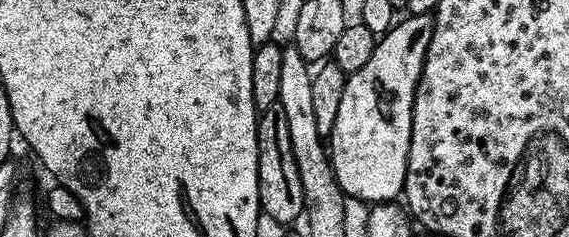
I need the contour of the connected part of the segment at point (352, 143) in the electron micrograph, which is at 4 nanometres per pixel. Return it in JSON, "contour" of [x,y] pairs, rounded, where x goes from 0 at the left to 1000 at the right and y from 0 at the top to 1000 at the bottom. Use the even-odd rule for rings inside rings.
{"contour":[[[714,72],[703,76],[699,93],[680,127],[680,143],[664,152],[659,203],[656,207],[656,241],[649,257],[641,257],[641,274],[634,291],[627,291],[610,321],[610,354],[606,359],[606,392],[599,392],[599,460],[592,460],[592,511],[585,511],[585,544],[578,574],[578,667],[582,709],[591,755],[596,759],[596,789],[603,802],[605,827],[638,823],[638,840],[645,865],[661,857],[685,857],[699,844],[708,814],[708,730],[712,692],[719,662],[719,595],[722,591],[722,489],[726,485],[726,388],[733,376],[733,342],[740,325],[738,283],[747,274],[747,224],[754,207],[752,165],[761,156],[763,76],[743,72]]]}

